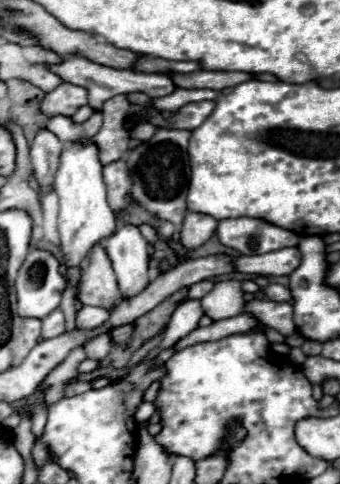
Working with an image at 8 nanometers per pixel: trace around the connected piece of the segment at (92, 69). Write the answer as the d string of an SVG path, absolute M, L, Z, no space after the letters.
M66 56L62 58L62 64L48 64L50 72L54 72L58 78L62 78L64 82L72 82L78 86L84 86L88 90L88 104L92 108L96 108L96 112L102 110L102 104L118 94L134 94L134 92L144 92L150 98L160 98L166 96L170 92L174 92L174 84L168 76L164 74L144 74L144 72L134 72L134 70L116 70L116 68L108 68L102 64L94 64L86 58L78 58L78 56Z

